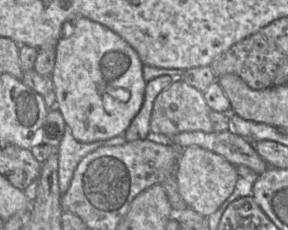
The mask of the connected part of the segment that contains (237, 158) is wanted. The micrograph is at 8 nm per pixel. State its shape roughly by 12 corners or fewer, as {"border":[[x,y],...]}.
{"border":[[230,130],[189,131],[166,138],[178,149],[198,146],[234,166],[269,167],[250,141]]}

